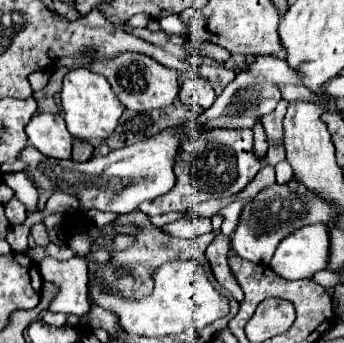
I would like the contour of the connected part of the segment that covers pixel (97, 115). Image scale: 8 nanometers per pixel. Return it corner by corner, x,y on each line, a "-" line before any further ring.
87,68
71,70
63,78
63,90
61,90
61,104
63,104
63,116
67,122
67,130
73,138
85,140
85,142
105,142
117,128
119,118
123,114
123,106
113,94
109,82
101,74
93,74

